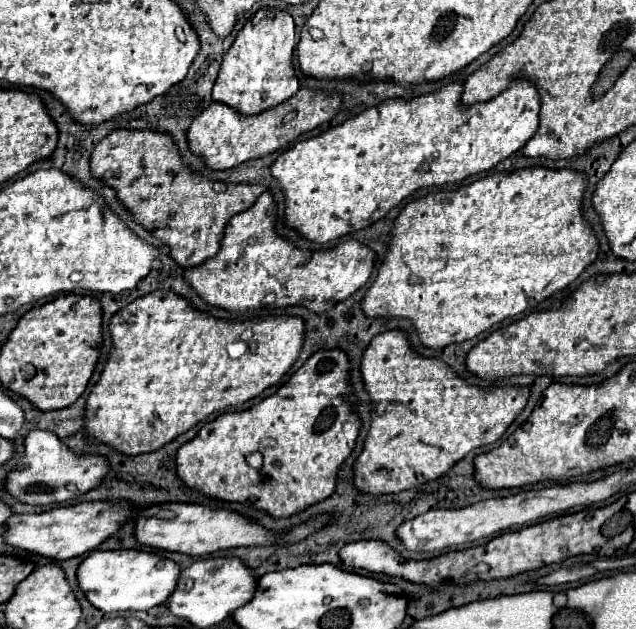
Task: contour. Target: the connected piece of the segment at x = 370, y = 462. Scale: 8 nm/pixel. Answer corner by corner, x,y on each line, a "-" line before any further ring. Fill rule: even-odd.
404,329
384,331
370,341
362,357
362,377
374,403
374,413
364,449
354,465
354,483
362,493
376,495
400,493
444,475
472,449
500,439
526,407
530,397
530,387
506,385
482,389
456,375
454,369
446,363
440,363
440,369
436,369
434,357
422,357
412,349

